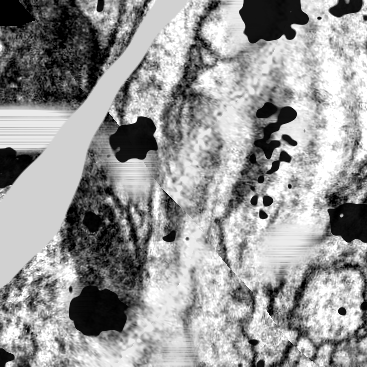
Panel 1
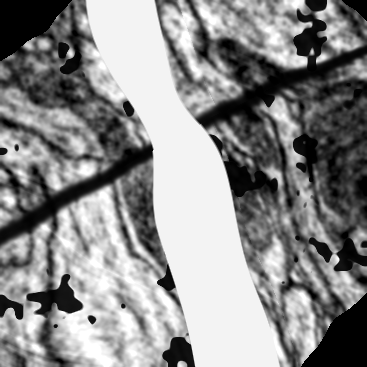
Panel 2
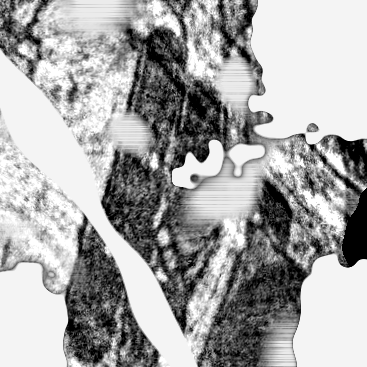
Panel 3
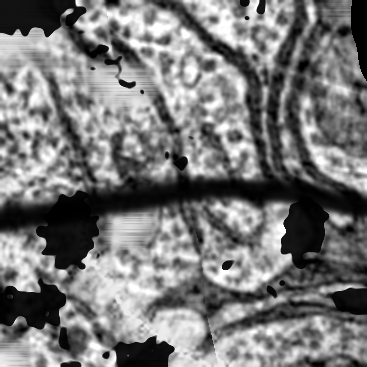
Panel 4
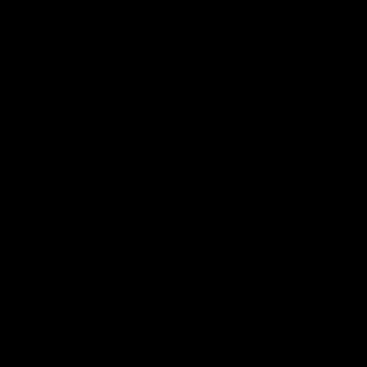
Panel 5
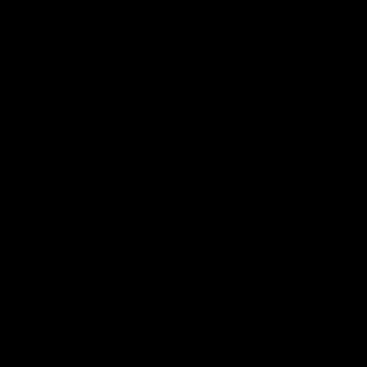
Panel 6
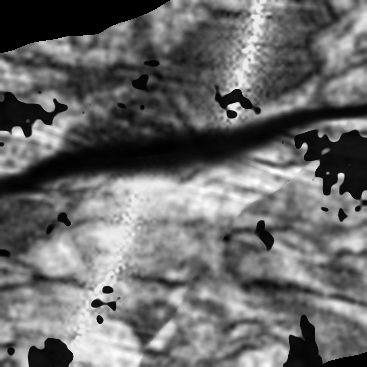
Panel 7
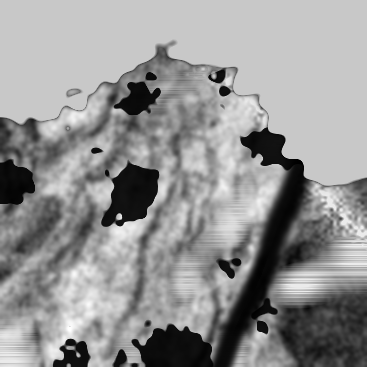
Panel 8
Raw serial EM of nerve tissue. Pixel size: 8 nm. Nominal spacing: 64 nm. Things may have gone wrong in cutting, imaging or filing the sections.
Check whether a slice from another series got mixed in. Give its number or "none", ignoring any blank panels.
4

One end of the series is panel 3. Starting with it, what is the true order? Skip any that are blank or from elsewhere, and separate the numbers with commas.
3, 2, 1, 8, 7

